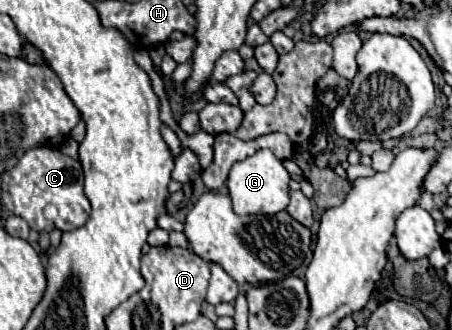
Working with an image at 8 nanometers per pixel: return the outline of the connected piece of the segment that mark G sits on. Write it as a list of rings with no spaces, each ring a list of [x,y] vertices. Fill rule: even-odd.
[[[259,149],[255,155],[237,161],[231,167],[227,187],[229,187],[229,197],[233,201],[233,211],[237,215],[273,215],[283,211],[289,205],[289,173],[283,167],[283,163],[269,151],[269,149]]]

